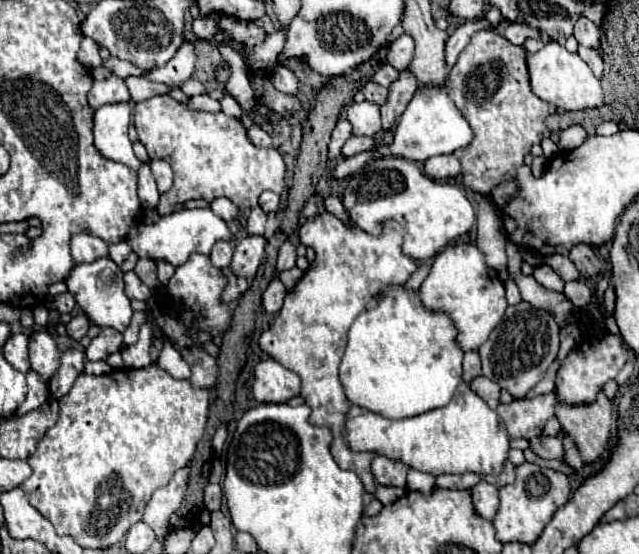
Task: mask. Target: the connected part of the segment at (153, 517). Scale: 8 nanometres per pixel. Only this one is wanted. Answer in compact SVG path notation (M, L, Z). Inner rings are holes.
M190 466L180 468L172 476L168 486L158 488L152 494L150 502L146 504L144 514L142 514L142 522L152 526L156 536L166 536L170 532L170 516L180 508L180 504L184 500L188 478L190 478Z

